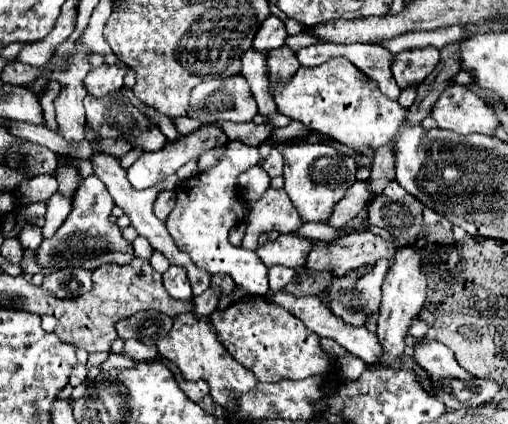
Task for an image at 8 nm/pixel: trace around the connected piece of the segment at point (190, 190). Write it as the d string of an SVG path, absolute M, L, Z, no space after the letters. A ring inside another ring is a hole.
M228 142L226 152L216 166L198 172L196 176L180 182L176 186L176 206L166 218L166 228L174 238L176 246L192 258L198 268L210 274L224 272L230 274L238 286L248 288L252 294L264 296L268 292L268 268L260 262L256 252L236 248L228 242L228 232L232 226L244 222L246 202L238 188L238 176L248 168L256 166L260 160L258 148L246 146L242 142Z

